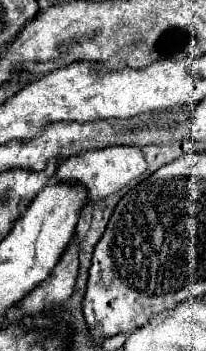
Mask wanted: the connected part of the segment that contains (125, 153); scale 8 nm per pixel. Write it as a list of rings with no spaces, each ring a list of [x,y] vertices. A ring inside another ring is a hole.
[[[113,145],[113,147],[101,149],[101,151],[87,151],[87,153],[75,155],[73,159],[65,159],[65,163],[61,163],[61,167],[55,173],[55,179],[77,179],[77,183],[85,183],[85,187],[89,187],[89,193],[97,201],[105,195],[117,193],[129,181],[143,175],[145,169],[147,169],[147,161],[139,147]]]

